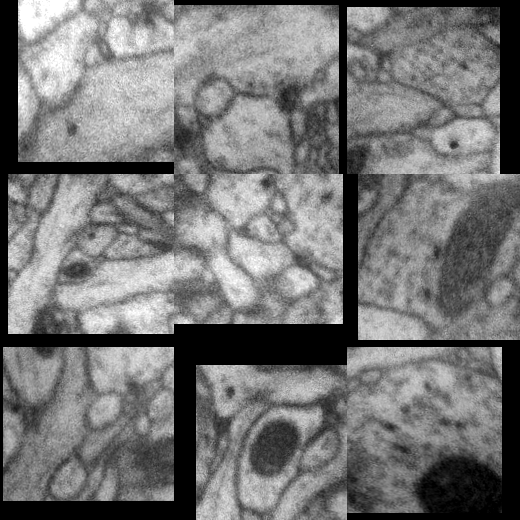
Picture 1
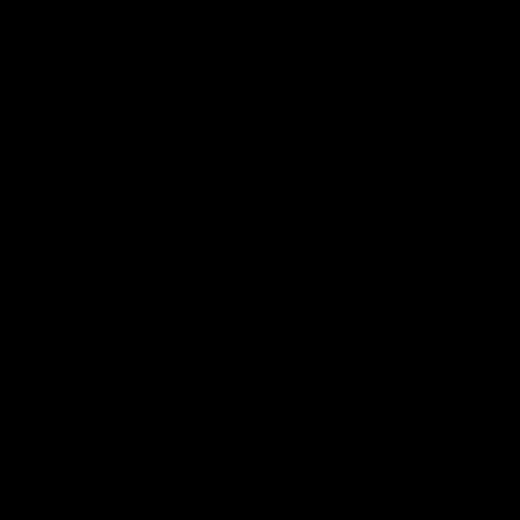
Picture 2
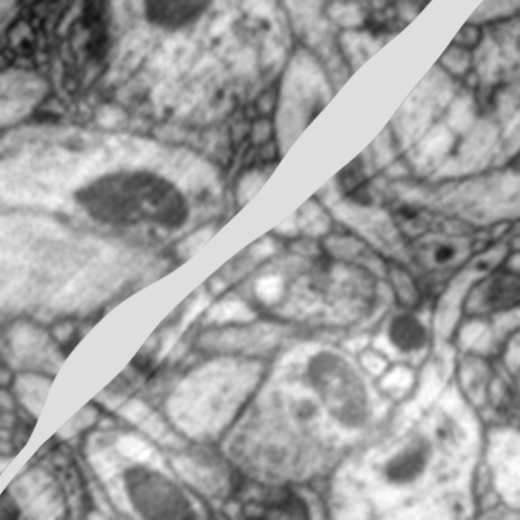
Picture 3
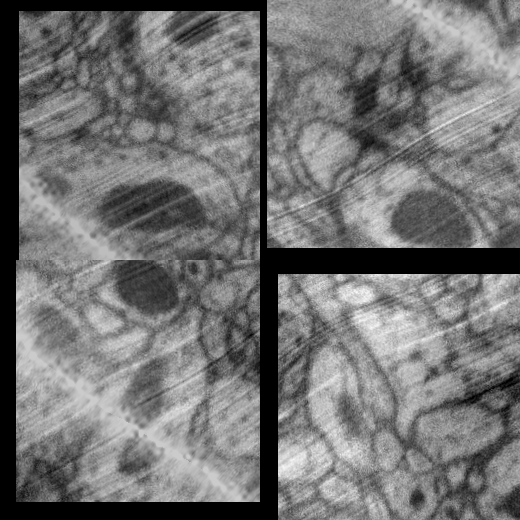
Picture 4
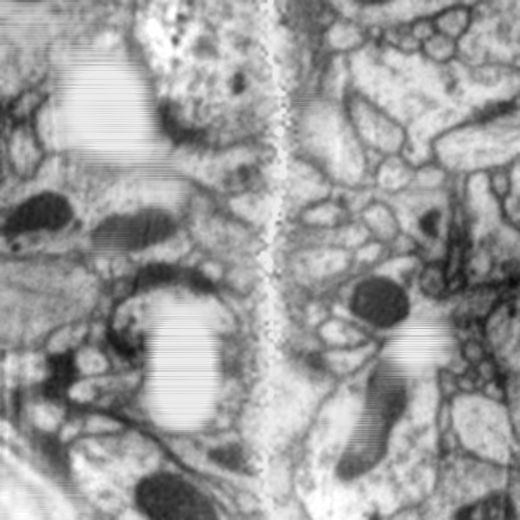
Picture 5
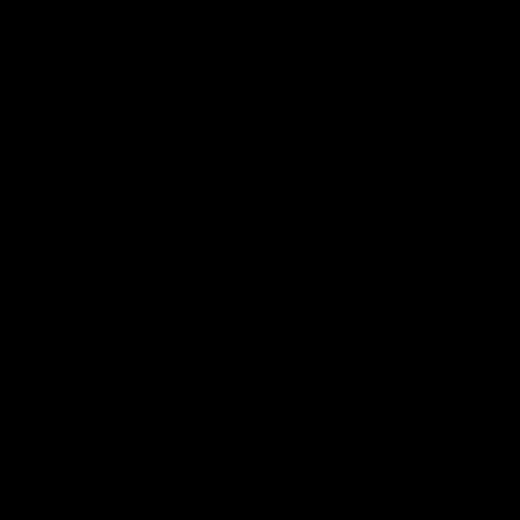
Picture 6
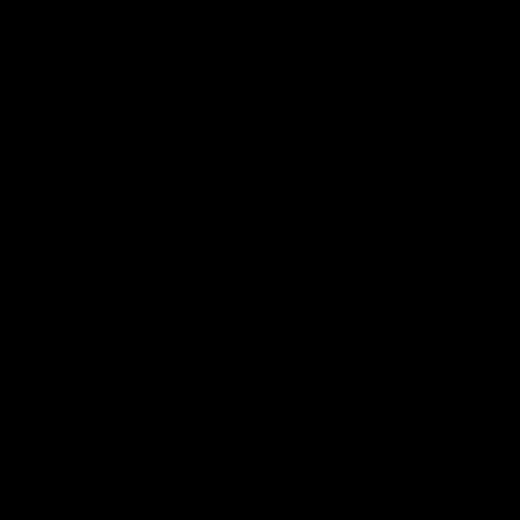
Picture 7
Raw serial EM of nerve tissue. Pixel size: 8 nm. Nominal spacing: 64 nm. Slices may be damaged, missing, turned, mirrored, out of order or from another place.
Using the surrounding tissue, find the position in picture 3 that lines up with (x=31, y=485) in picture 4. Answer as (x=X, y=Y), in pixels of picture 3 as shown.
(x=274, y=500)

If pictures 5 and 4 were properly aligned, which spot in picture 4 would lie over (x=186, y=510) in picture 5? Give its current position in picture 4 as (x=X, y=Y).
(x=439, y=230)

